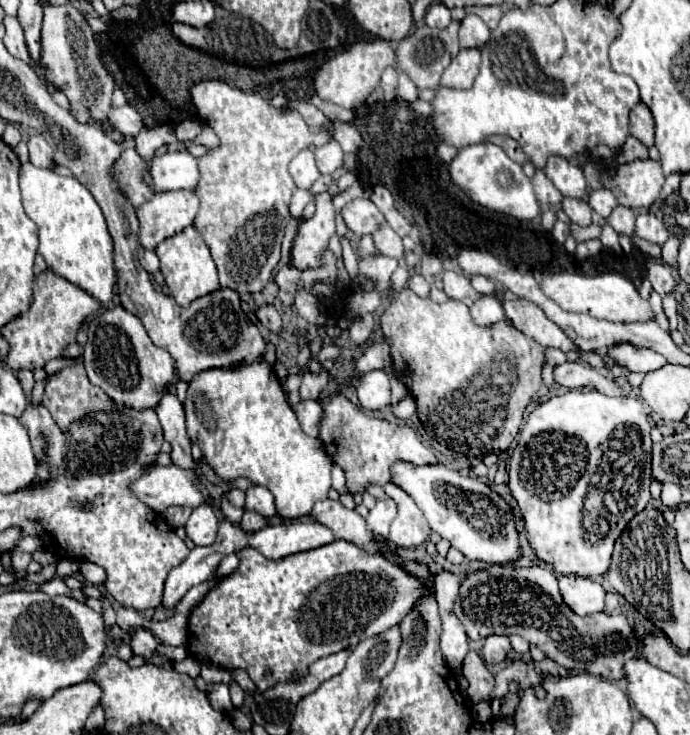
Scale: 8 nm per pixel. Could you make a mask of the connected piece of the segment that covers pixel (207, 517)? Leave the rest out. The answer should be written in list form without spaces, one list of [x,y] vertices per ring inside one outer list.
[[[199,505],[193,509],[187,525],[187,537],[195,545],[211,545],[217,535],[217,517],[209,505]]]

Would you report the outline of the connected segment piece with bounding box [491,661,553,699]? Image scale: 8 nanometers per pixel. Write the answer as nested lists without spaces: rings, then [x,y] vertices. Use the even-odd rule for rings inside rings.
[[[511,661],[495,676],[495,687],[491,697],[507,695],[509,685],[513,683],[519,689],[519,697],[523,697],[525,689],[533,689],[535,695],[539,695],[539,699],[543,699],[543,695],[547,695],[547,691],[543,691],[543,679],[549,679],[549,677],[553,677],[553,675],[539,671],[533,661],[529,661],[529,663]]]

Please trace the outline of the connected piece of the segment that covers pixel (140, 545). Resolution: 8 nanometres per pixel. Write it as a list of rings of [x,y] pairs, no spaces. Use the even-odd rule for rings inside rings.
[[[27,407],[25,413],[19,417],[21,425],[27,427],[33,451],[37,459],[47,459],[51,467],[51,481],[47,485],[33,485],[25,491],[39,491],[31,499],[31,517],[33,517],[33,533],[47,539],[47,547],[53,555],[73,555],[69,559],[77,561],[91,561],[105,569],[107,581],[105,589],[125,607],[133,607],[137,611],[157,609],[163,599],[163,583],[169,571],[179,565],[189,549],[185,547],[183,539],[177,537],[173,529],[165,521],[159,519],[147,505],[137,501],[131,491],[129,483],[135,481],[157,457],[161,443],[163,443],[163,429],[159,427],[159,419],[153,409],[135,411],[123,409],[121,413],[111,415],[97,415],[93,421],[71,425],[69,433],[63,433],[49,411],[39,407]],[[41,435],[49,437],[49,451],[43,455],[43,441]]]

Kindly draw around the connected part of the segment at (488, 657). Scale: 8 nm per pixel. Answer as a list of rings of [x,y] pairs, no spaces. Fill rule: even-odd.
[[[489,635],[483,645],[483,659],[487,665],[503,663],[507,659],[509,649],[511,649],[511,645],[505,635]]]

